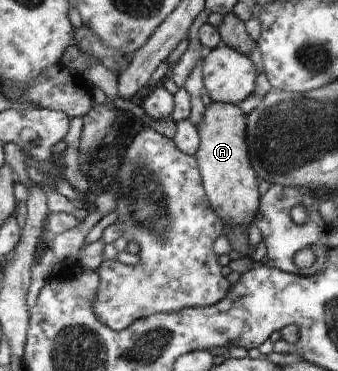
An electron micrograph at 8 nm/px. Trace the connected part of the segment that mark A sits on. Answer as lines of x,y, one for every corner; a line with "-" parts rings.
212,101
204,107
203,116
196,127
200,145
195,155
209,202
227,225
251,225
260,202
257,178
255,170
251,170
251,158
244,137
245,114
238,105

